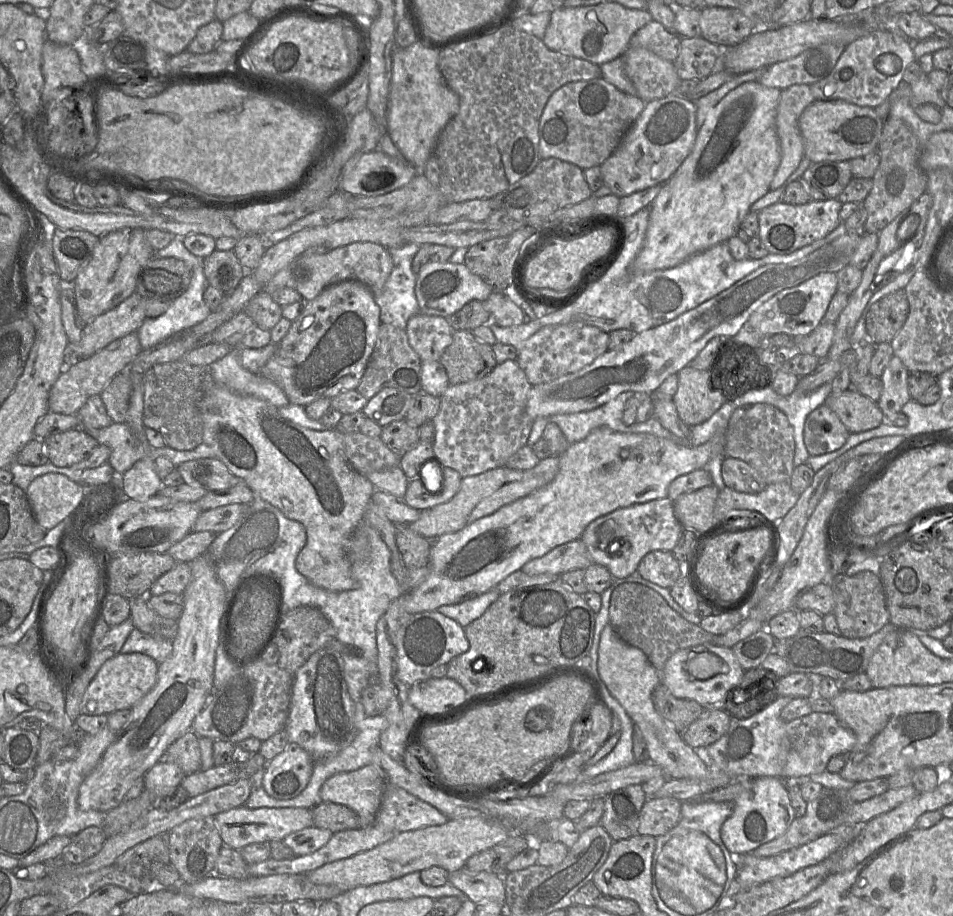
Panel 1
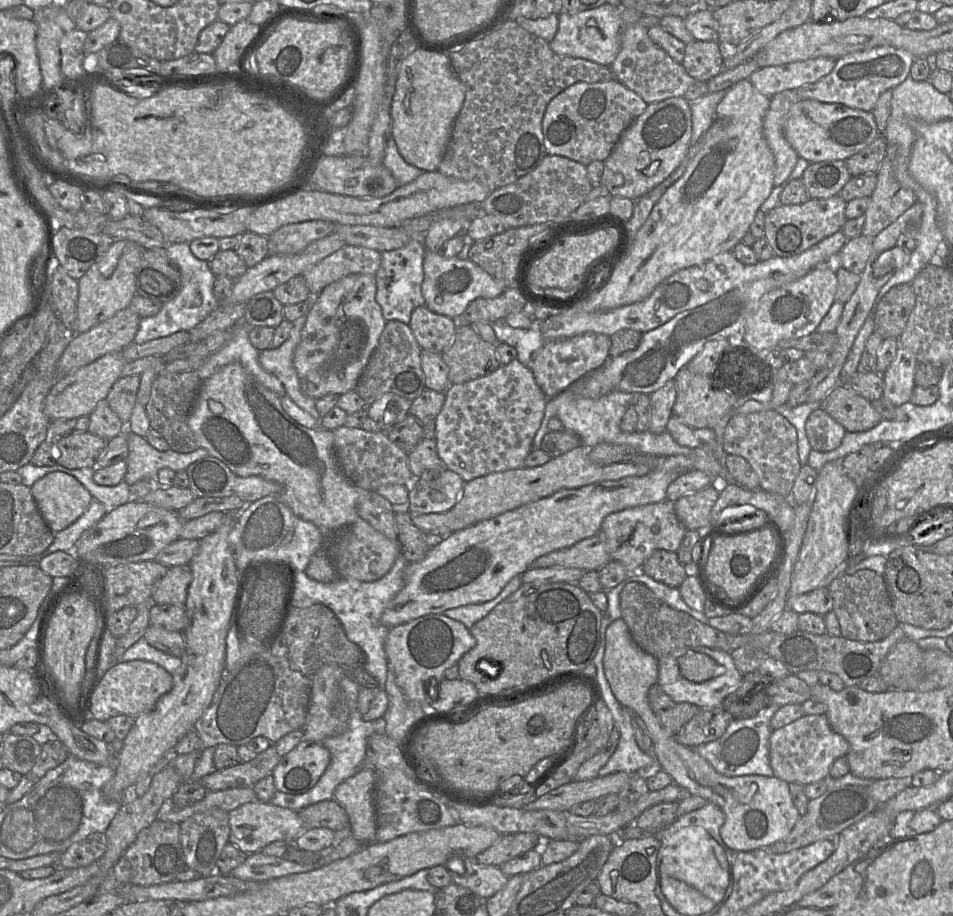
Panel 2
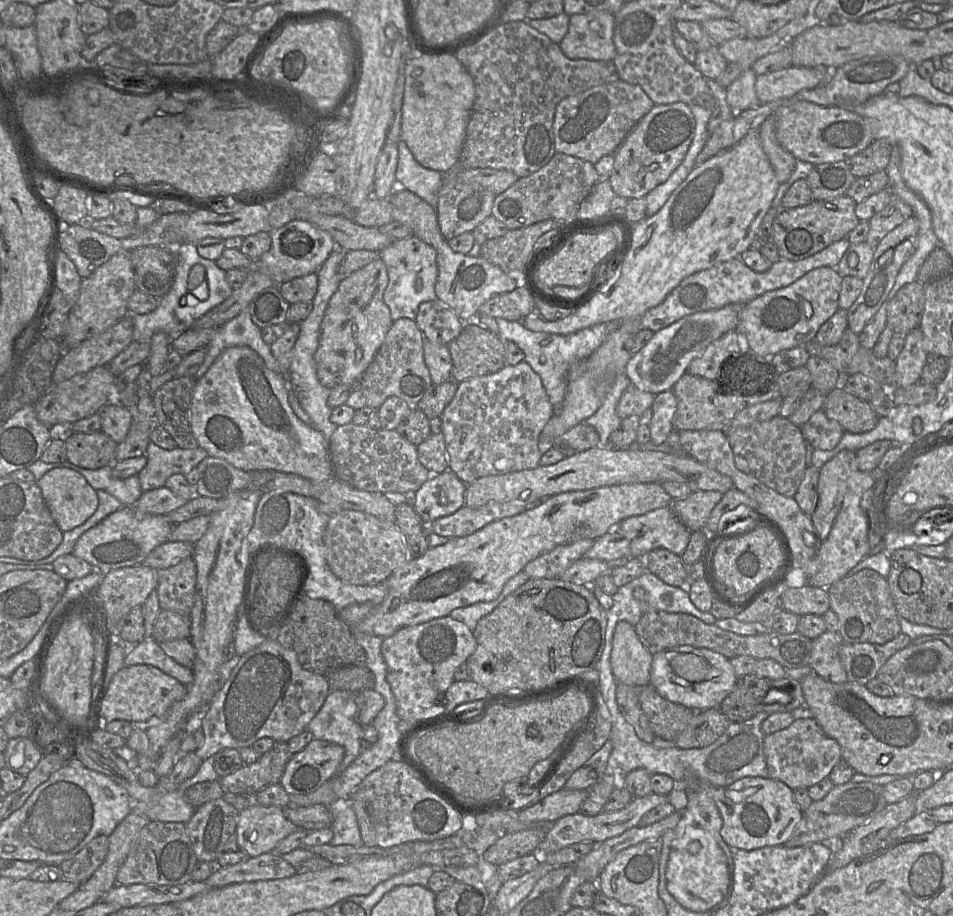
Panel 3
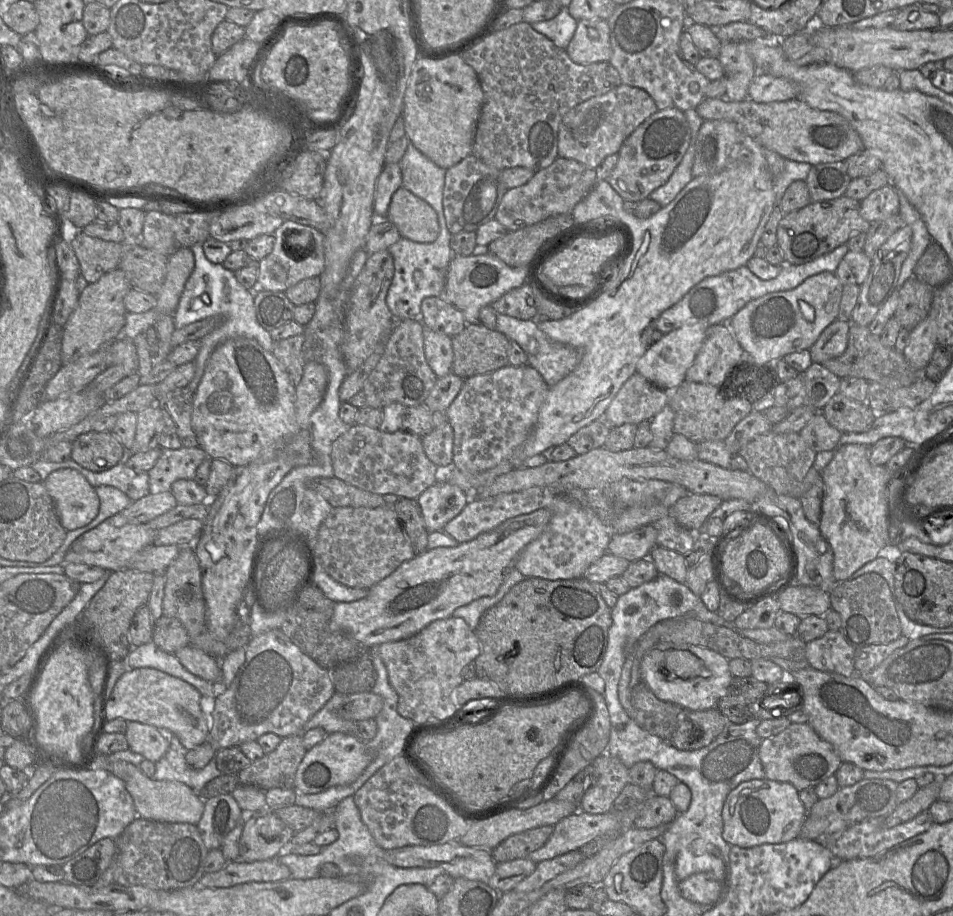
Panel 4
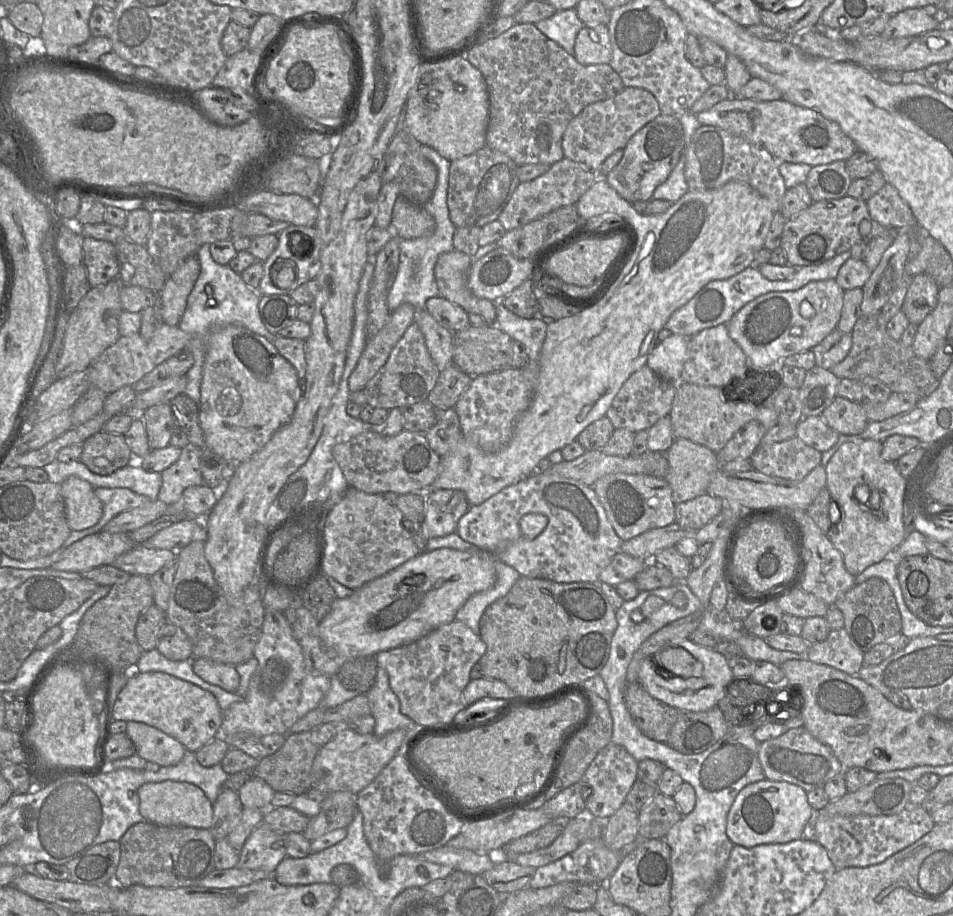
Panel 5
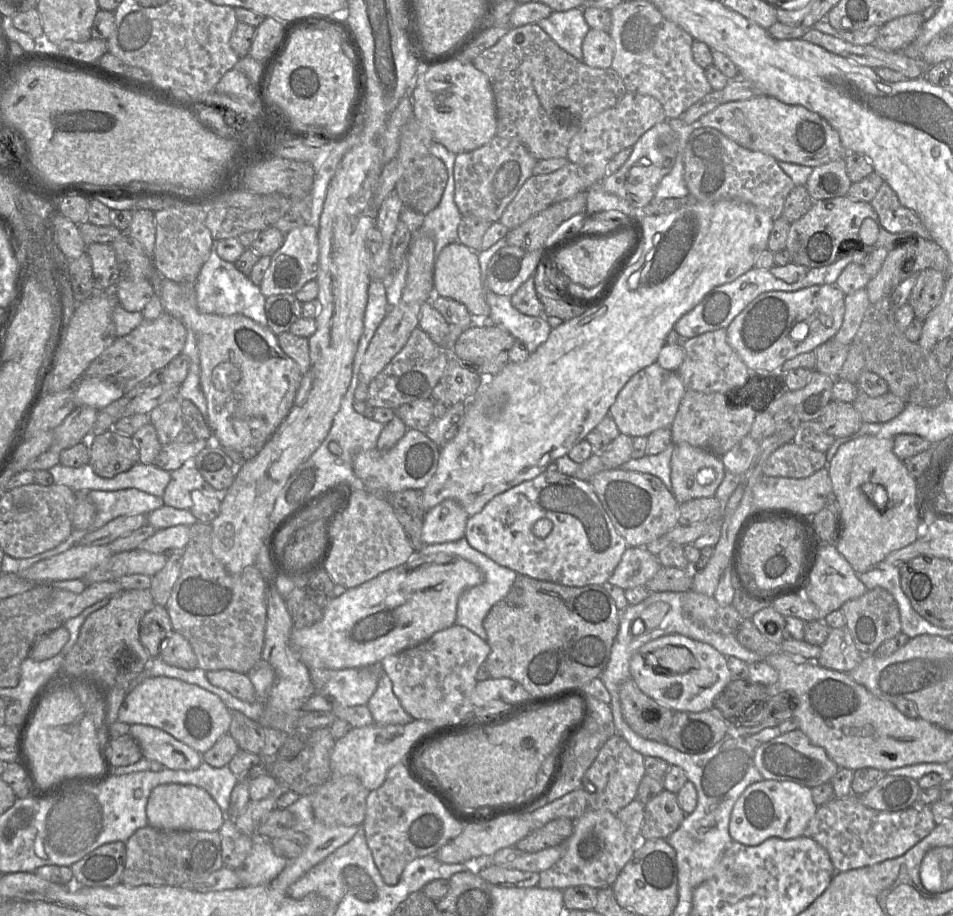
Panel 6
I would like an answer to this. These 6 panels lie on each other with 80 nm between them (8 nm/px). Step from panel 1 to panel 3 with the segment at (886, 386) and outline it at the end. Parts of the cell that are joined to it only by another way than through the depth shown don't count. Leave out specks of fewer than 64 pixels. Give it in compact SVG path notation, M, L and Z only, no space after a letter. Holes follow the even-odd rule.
M916 327L906 335L905 345L895 360L896 387L907 387L917 383L927 357L923 332Z

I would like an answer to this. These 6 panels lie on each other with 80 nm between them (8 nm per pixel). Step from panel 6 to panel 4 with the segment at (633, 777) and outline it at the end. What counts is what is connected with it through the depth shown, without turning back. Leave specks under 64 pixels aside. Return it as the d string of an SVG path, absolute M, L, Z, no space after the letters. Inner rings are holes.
M601 753L593 762L593 784L584 792L580 803L580 810L589 814L603 814L613 808L614 800L626 784L629 783L629 768L618 758L607 753Z

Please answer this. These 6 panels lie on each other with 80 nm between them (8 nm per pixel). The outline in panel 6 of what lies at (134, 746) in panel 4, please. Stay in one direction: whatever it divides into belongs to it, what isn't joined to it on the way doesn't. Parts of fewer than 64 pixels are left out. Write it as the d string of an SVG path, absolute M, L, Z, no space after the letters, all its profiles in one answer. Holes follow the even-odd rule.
M132 724L129 727L129 735L139 745L144 758L157 761L167 769L194 770L203 761L200 753L159 728L144 724Z

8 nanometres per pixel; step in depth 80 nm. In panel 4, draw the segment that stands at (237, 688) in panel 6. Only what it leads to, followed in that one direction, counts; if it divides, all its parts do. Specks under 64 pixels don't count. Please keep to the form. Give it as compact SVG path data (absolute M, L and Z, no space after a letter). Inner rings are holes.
M188 644L174 653L185 669L211 683L220 681L222 672L220 660L205 653L198 647Z

